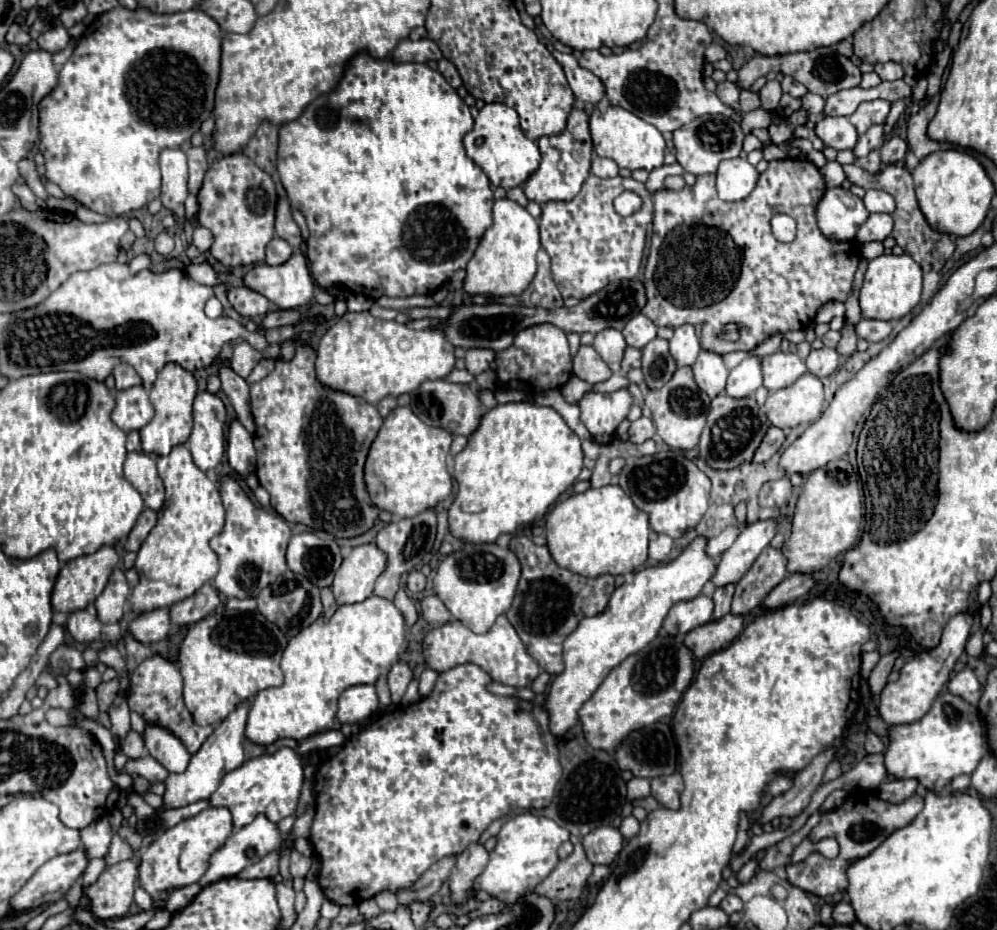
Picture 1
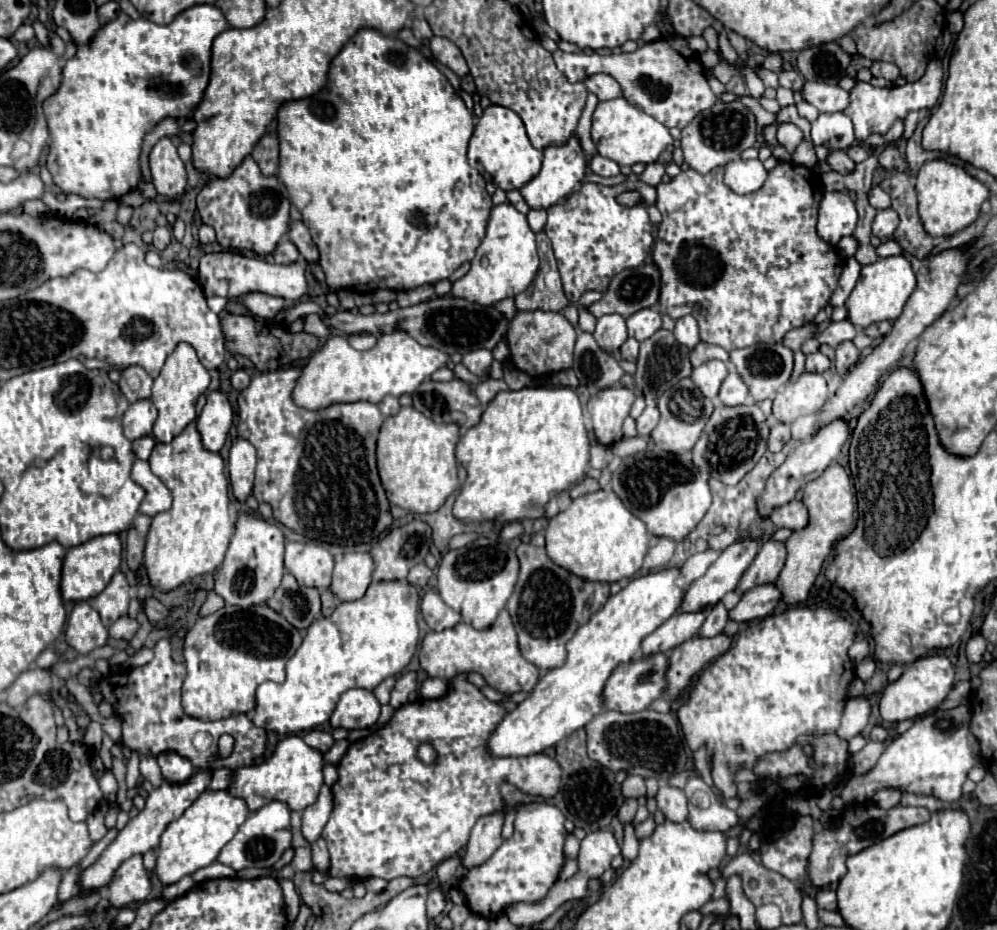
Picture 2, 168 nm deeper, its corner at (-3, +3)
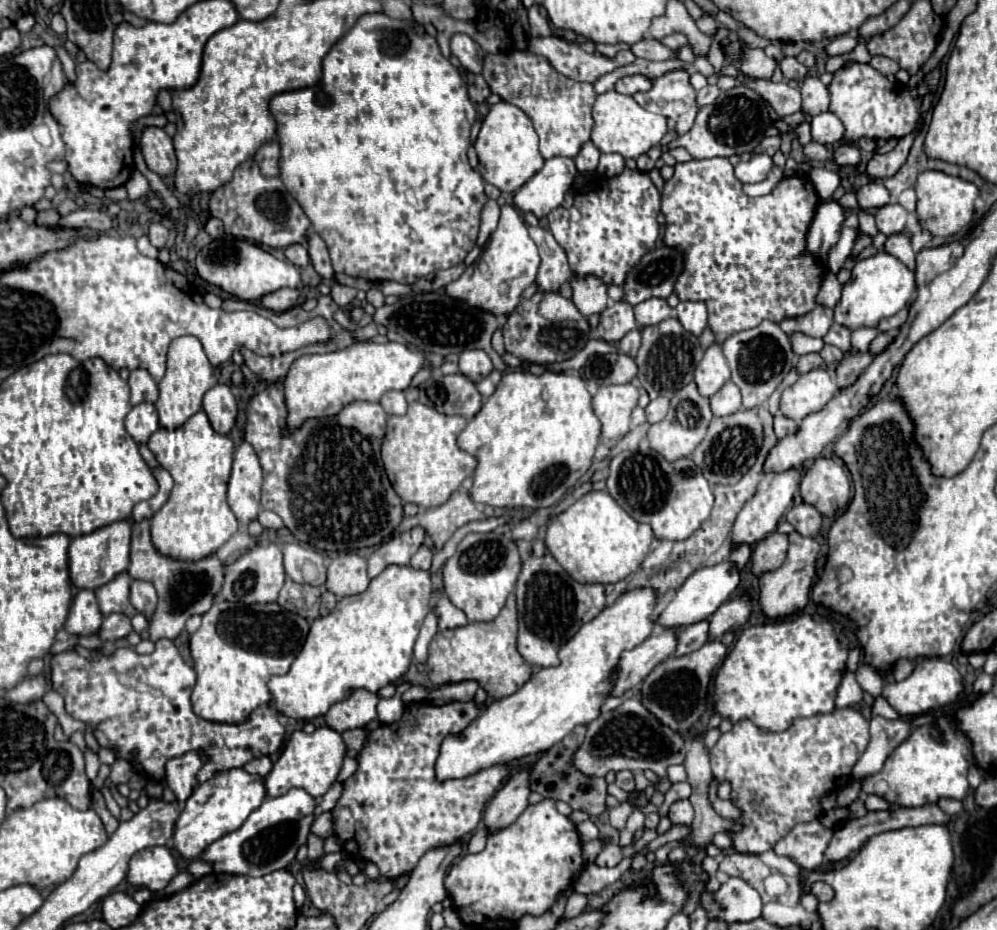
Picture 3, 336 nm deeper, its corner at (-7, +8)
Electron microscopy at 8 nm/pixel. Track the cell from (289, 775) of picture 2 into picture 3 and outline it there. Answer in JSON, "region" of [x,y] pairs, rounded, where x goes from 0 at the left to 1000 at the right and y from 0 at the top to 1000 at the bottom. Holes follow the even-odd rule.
{"region":[[[321,782],[315,788],[305,788],[305,786],[295,786],[289,795],[289,801],[285,803],[281,816],[275,820],[273,829],[265,835],[265,846],[269,857],[281,857],[293,846],[301,846],[313,857],[321,857],[329,851],[329,846],[337,840],[337,833],[343,825],[343,816],[347,810],[347,801],[341,792],[331,782]]]}

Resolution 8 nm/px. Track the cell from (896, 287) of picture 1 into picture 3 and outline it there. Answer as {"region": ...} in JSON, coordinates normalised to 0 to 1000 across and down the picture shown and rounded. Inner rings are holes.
{"region":[[[883,270],[877,276],[859,281],[855,287],[855,300],[845,311],[845,322],[837,330],[837,345],[851,352],[879,352],[883,343],[899,339],[903,332],[909,330],[909,326],[917,319],[919,304],[917,304],[917,291],[911,289],[903,278],[897,274]]]}

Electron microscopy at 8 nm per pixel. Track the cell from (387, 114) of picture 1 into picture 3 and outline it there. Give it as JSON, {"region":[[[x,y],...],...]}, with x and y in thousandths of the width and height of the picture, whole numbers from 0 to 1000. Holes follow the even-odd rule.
{"region":[[[385,14],[363,16],[363,20],[359,20],[359,25],[331,53],[331,57],[323,66],[323,85],[315,94],[277,102],[271,109],[271,119],[279,132],[279,154],[283,160],[281,192],[287,197],[291,210],[299,214],[301,223],[313,240],[313,246],[327,259],[337,294],[363,298],[367,302],[391,300],[413,306],[421,298],[427,298],[431,291],[461,285],[465,276],[475,268],[481,244],[481,229],[489,218],[489,212],[485,208],[485,195],[481,186],[475,184],[469,175],[471,139],[477,128],[477,117],[469,104],[467,89],[463,87],[461,76],[441,59],[437,42],[427,35],[421,38],[415,31],[415,25],[391,20]]]}

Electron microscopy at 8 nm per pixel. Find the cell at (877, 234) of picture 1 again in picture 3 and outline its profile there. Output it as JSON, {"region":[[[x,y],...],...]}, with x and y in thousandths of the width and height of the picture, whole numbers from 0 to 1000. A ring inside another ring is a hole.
{"region":[[[891,218],[879,227],[879,242],[881,242],[883,251],[887,251],[887,253],[905,251],[907,242],[909,242],[909,231],[911,229],[905,220]]]}

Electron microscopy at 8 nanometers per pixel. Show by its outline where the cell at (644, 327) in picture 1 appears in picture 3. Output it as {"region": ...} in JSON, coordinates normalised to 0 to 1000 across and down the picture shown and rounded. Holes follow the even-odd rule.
{"region":[[[650,322],[640,326],[640,330],[636,330],[636,339],[640,352],[646,354],[652,349],[660,349],[670,341],[676,341],[676,332],[672,332],[666,322]]]}

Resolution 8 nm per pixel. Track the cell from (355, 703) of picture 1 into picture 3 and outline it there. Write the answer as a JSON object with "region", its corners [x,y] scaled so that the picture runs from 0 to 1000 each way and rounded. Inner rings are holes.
{"region":[[[357,741],[349,752],[335,756],[331,760],[331,765],[327,767],[327,777],[339,788],[365,782],[367,777],[377,773],[379,754],[381,754],[379,745]]]}

